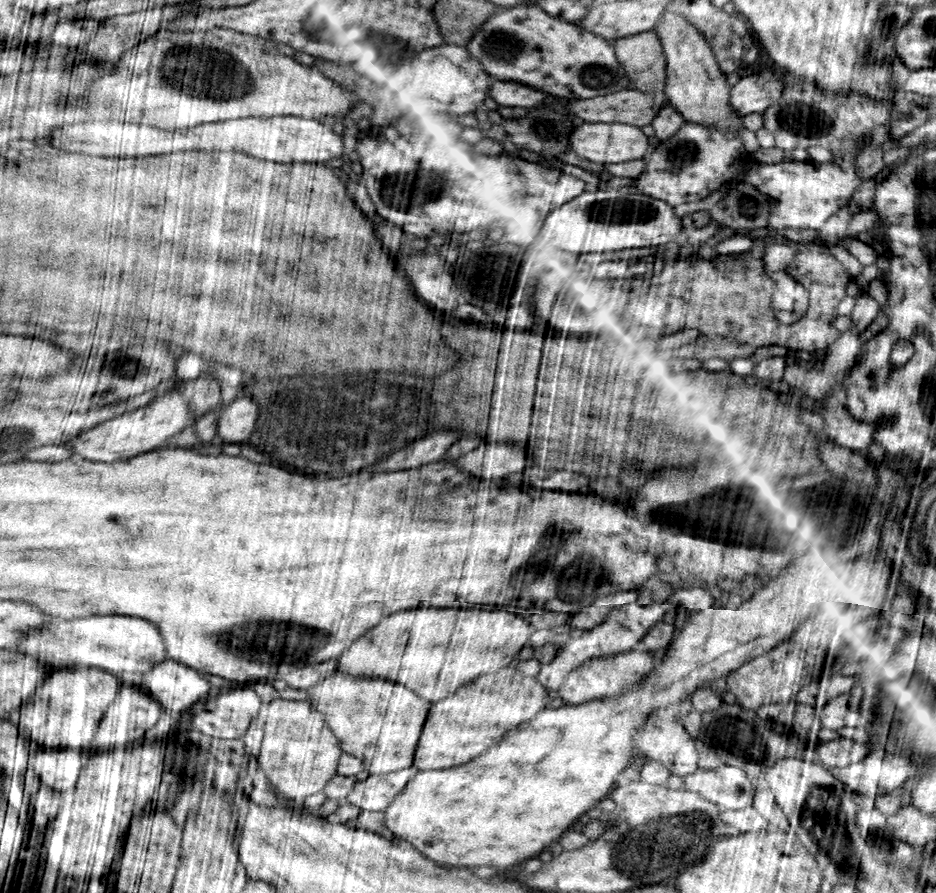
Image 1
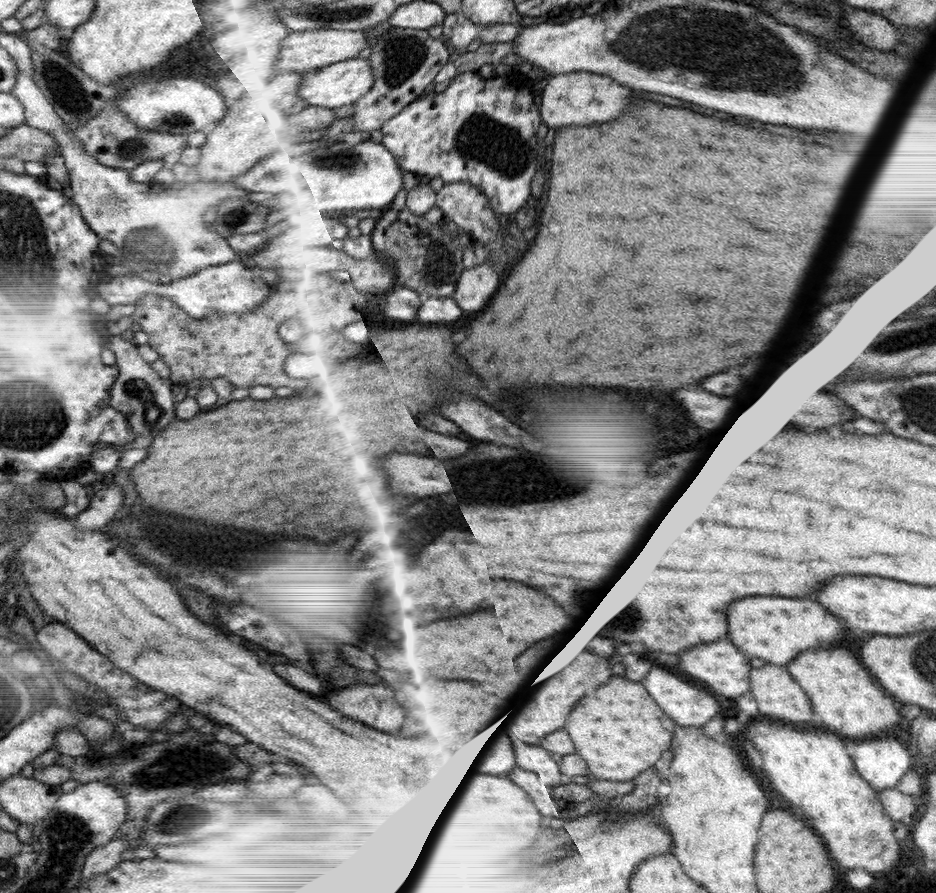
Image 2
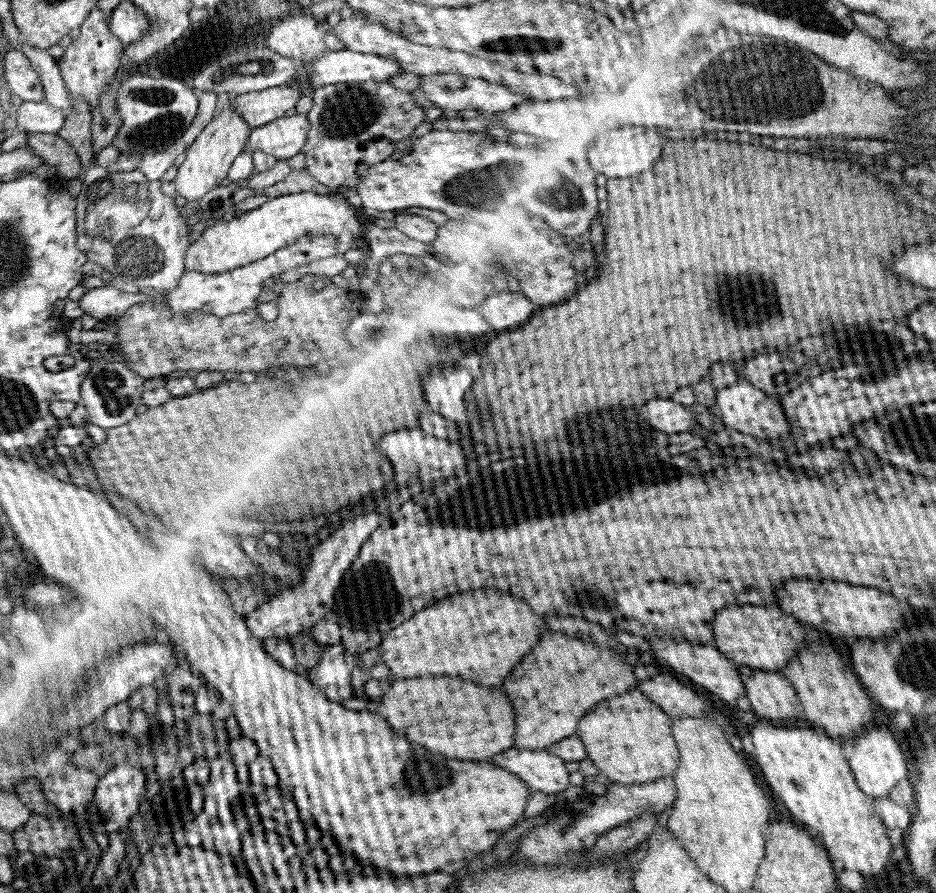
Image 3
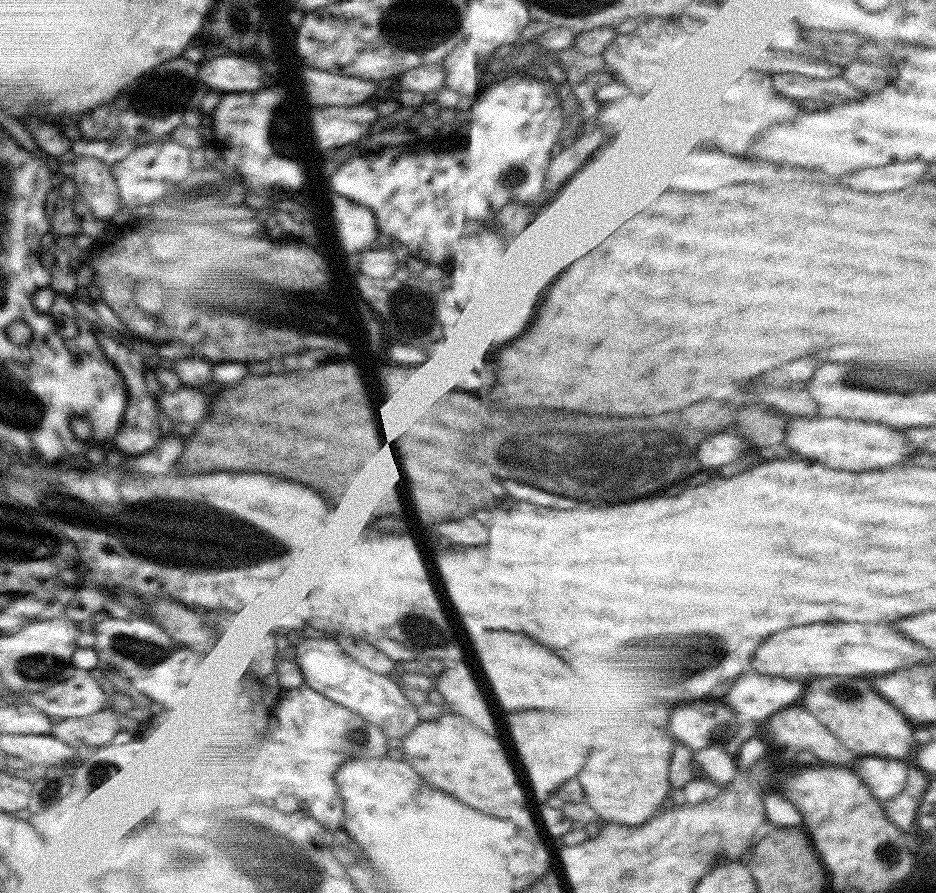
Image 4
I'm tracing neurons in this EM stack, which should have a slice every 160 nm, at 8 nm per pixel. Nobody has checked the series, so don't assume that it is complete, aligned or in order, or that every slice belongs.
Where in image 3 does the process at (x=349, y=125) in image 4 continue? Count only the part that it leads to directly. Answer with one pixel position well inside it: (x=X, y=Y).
(x=283, y=138)

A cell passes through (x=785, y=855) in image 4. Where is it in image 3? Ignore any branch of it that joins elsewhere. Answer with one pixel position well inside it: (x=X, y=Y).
(x=798, y=873)

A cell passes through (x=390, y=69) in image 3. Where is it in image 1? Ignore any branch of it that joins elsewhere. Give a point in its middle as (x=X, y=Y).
(x=505, y=94)

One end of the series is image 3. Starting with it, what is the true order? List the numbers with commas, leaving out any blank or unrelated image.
3, 2, 1, 4

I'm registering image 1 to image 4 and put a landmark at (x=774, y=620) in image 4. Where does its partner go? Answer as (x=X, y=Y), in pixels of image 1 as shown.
(x=117, y=609)

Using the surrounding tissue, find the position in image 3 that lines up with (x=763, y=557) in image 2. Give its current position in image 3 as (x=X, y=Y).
(x=767, y=572)

